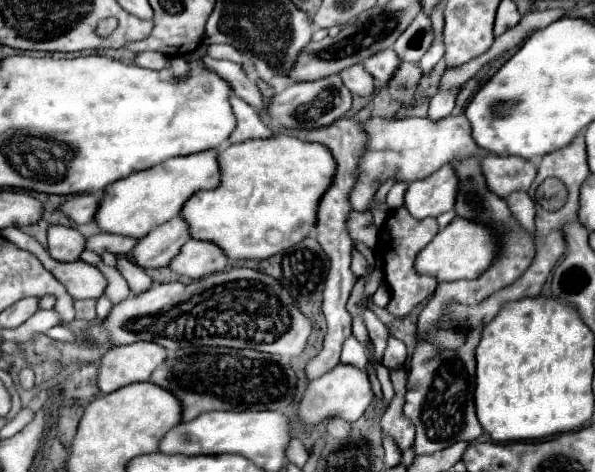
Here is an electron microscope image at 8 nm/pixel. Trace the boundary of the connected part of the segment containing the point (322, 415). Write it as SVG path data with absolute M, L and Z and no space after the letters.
M338 364L324 376L308 382L298 406L298 420L302 426L318 426L324 420L332 418L344 418L346 422L356 422L364 414L364 410L372 404L372 400L374 394L370 390L366 370L358 370L348 364Z

